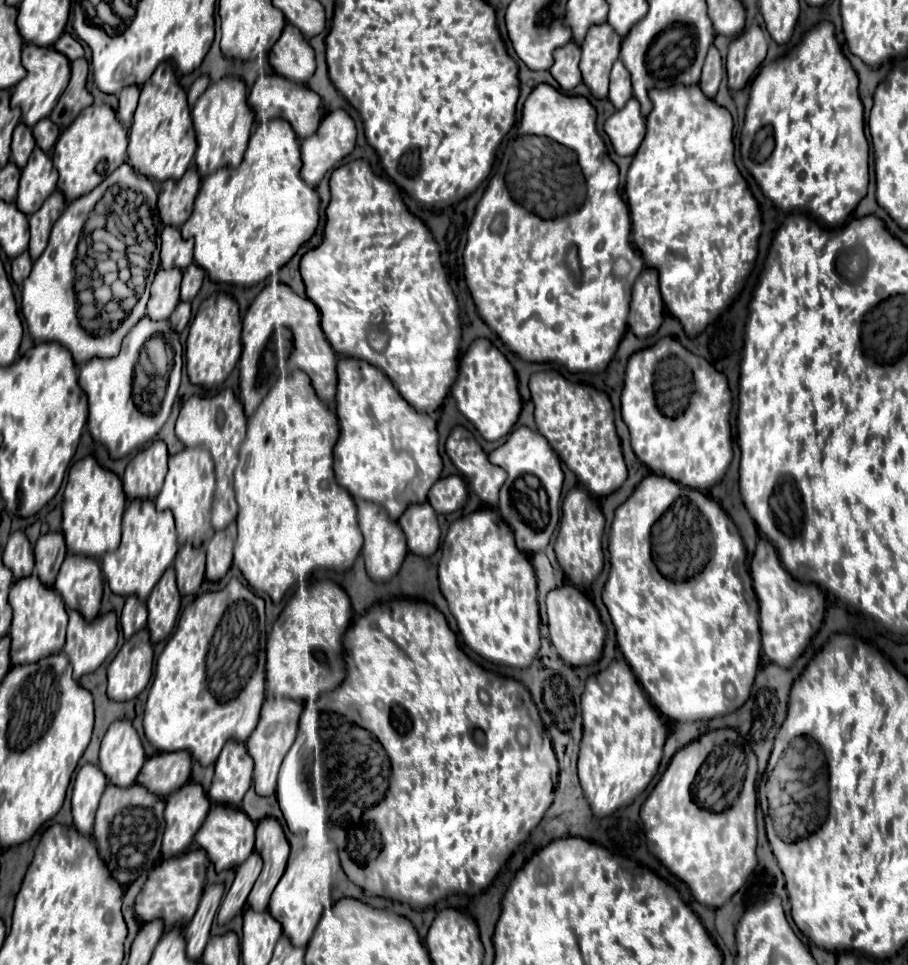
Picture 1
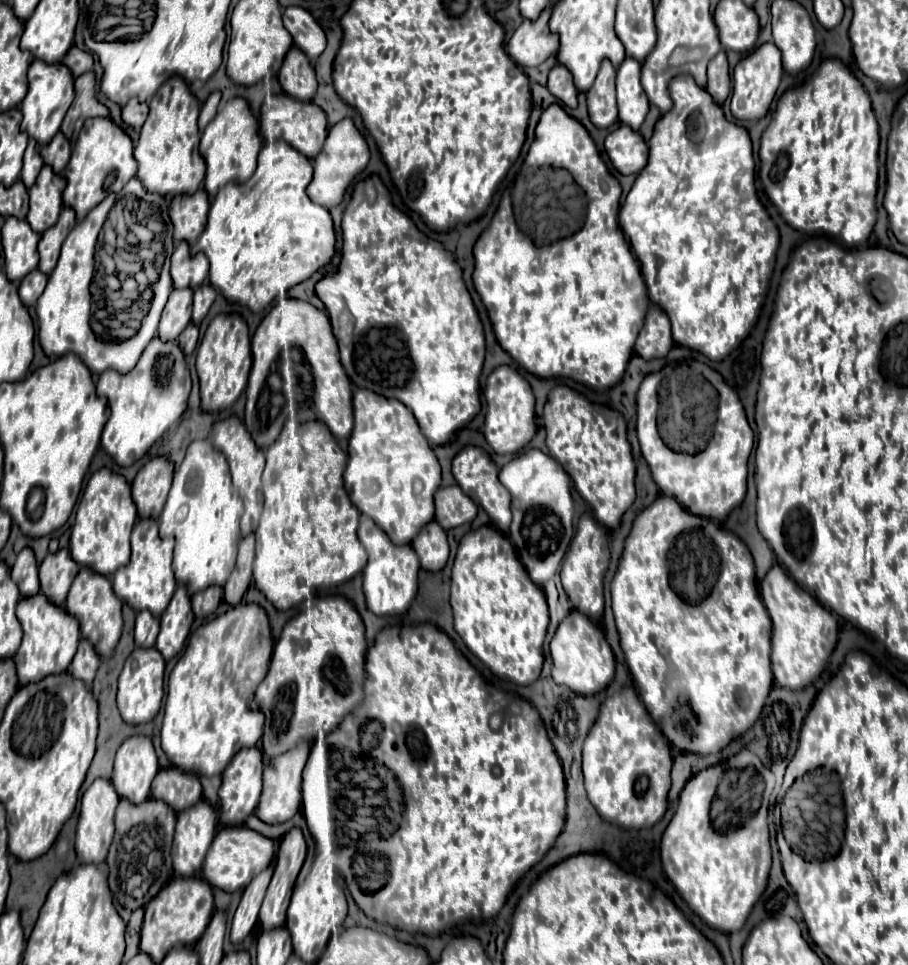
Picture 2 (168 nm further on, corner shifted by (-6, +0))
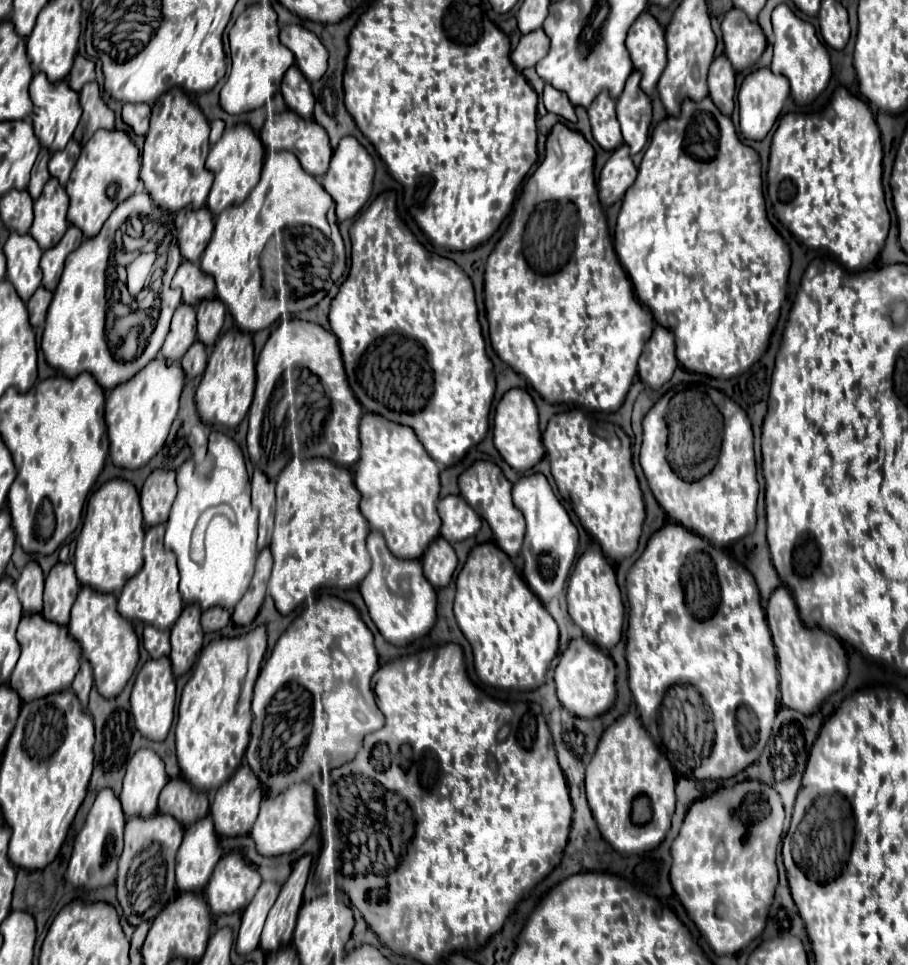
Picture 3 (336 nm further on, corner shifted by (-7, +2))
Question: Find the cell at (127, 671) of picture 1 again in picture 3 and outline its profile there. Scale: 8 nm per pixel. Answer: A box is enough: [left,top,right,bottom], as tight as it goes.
[131,657,177,741]

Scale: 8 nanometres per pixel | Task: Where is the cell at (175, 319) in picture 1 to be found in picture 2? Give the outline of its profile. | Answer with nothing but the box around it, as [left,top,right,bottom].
[178,323,200,355]

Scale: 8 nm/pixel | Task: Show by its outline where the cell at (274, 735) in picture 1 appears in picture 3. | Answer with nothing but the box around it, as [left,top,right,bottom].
[251,783,317,859]

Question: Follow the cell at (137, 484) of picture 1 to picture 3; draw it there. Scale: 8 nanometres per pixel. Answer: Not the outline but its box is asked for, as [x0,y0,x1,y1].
[141,471,177,527]

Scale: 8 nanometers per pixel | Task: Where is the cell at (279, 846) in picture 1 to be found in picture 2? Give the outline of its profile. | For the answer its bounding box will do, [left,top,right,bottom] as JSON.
[260,827,306,929]

